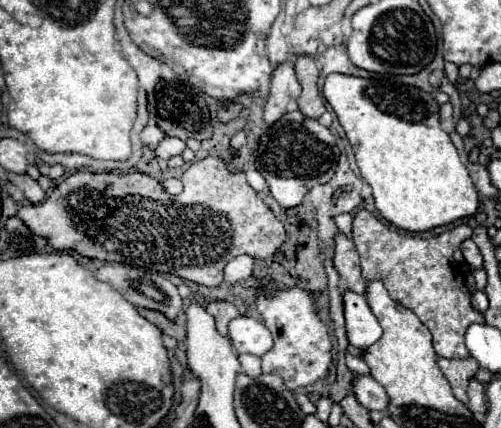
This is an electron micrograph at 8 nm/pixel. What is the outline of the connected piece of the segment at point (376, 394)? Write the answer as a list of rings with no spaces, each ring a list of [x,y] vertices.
[[[354,377],[354,389],[356,389],[356,399],[358,403],[362,403],[366,409],[370,411],[388,411],[388,403],[390,397],[384,391],[384,387],[380,387],[372,377]]]

